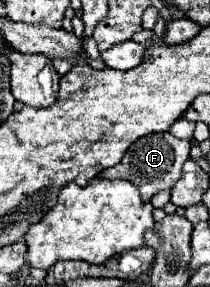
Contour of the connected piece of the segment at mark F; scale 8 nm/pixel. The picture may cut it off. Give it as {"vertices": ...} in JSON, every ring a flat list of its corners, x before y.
{"vertices":[[169,132,149,134,149,136,133,142,133,146,129,146,129,150,125,152,123,160,117,166,111,166,105,172,101,172,101,176,109,178,109,180,115,180,115,178,129,180,131,184,135,184,139,188,141,198,145,198,145,202,149,202,153,194,157,194,159,190,169,190,173,186,173,182,181,176,181,166,189,158,189,148,191,148,189,140,179,140,179,138,171,136]]}

